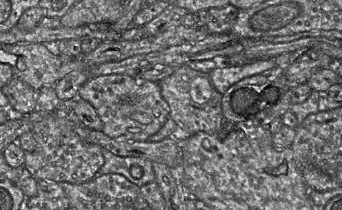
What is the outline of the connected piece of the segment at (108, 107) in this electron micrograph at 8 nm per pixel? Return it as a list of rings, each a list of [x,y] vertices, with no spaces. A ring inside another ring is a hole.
[[[109,74],[91,77],[79,89],[79,99],[89,102],[97,111],[102,123],[102,132],[116,140],[147,141],[169,118],[169,106],[161,95],[158,83],[137,78],[135,75]]]

